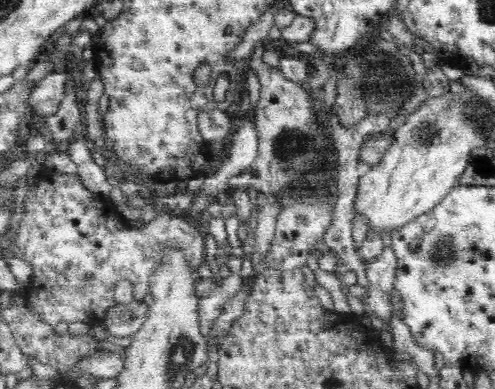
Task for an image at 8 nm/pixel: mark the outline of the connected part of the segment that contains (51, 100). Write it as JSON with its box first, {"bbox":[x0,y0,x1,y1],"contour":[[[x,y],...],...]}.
{"bbox":[28,69,71,118],"contour":[[[62,69],[48,73],[36,84],[28,97],[28,105],[36,115],[46,118],[58,111],[66,93],[68,79],[71,79],[71,75],[66,69]]]}

